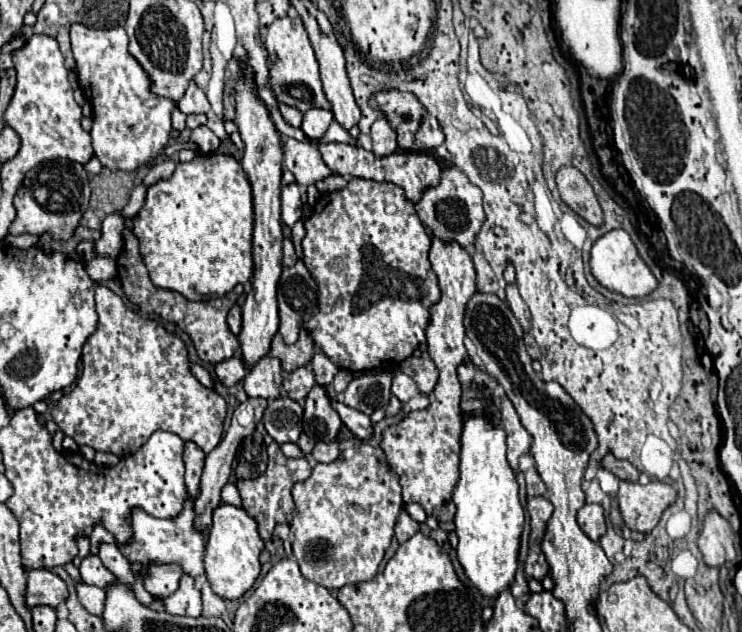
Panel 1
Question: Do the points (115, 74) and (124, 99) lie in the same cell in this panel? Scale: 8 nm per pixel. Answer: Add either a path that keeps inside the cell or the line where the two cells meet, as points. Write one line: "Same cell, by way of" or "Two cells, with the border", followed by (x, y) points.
Same cell, by way of (131, 97), (128, 105), (122, 101)

